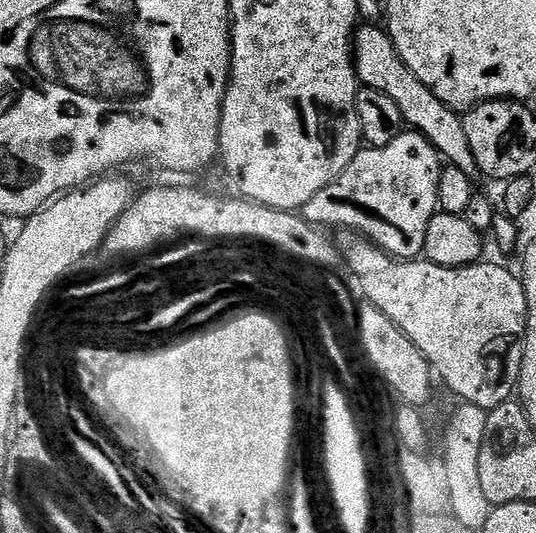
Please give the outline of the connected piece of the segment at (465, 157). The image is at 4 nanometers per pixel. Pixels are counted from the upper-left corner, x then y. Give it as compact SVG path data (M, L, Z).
M364 23L354 34L352 59L356 67L356 80L363 88L382 91L382 95L390 95L394 103L398 103L398 111L402 111L405 126L411 127L420 136L427 139L440 152L441 158L451 168L460 169L467 177L476 179L481 176L478 163L474 163L474 151L470 151L470 139L466 139L466 131L461 114L452 109L398 55L394 43L390 39L387 28L375 29L375 24Z

